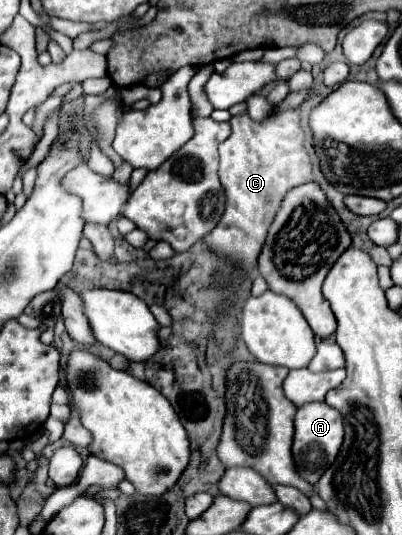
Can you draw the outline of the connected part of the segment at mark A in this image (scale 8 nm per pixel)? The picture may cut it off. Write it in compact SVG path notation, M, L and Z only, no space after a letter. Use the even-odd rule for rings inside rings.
M313 402L313 404L305 404L297 408L291 452L295 460L295 470L299 472L301 478L315 484L321 478L321 474L333 464L341 448L341 442L343 442L343 420L335 408L331 408L325 402Z

